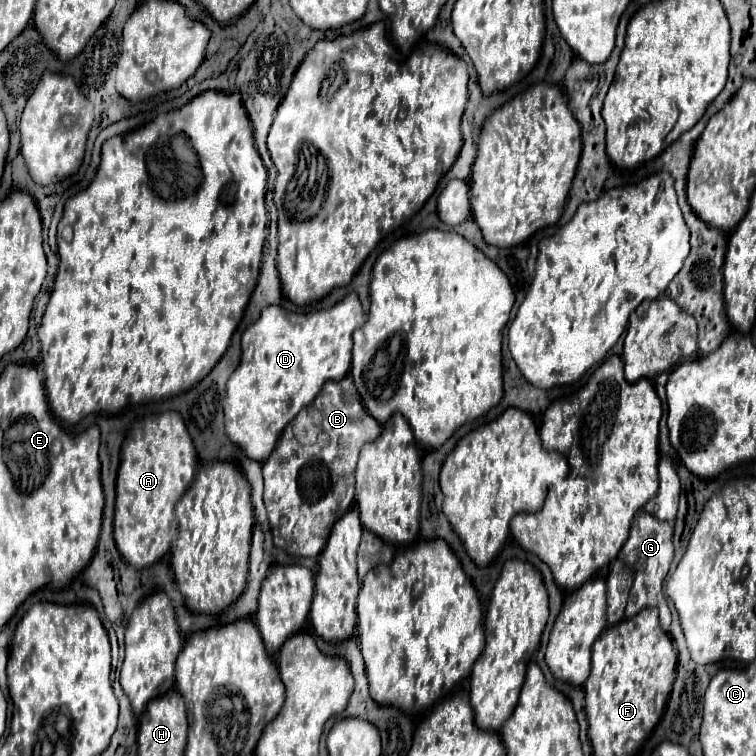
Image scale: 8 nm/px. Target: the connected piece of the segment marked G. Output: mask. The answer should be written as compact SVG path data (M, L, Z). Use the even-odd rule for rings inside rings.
M640 510L634 518L632 524L632 534L628 538L628 542L624 544L624 548L620 550L622 558L628 558L628 562L632 562L634 566L634 584L630 590L630 600L626 606L626 616L636 616L642 608L656 608L660 614L660 624L664 628L664 632L668 632L672 616L670 616L670 608L664 596L664 580L666 574L670 570L672 558L674 558L674 546L672 546L672 526L660 526L660 522L656 522L654 518L648 518L648 514L644 514L644 510Z

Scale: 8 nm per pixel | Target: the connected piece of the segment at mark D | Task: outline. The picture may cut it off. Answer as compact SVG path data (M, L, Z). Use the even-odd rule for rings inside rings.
M356 292L348 294L342 302L328 310L312 312L312 314L296 314L288 312L280 306L264 308L264 314L248 326L242 336L242 360L238 368L232 372L226 384L226 400L224 400L224 424L226 436L232 444L240 446L250 460L264 462L268 454L276 448L276 442L282 430L296 418L296 414L316 398L322 386L328 380L342 380L350 370L350 350L352 350L352 332L362 326L366 314L360 306Z

